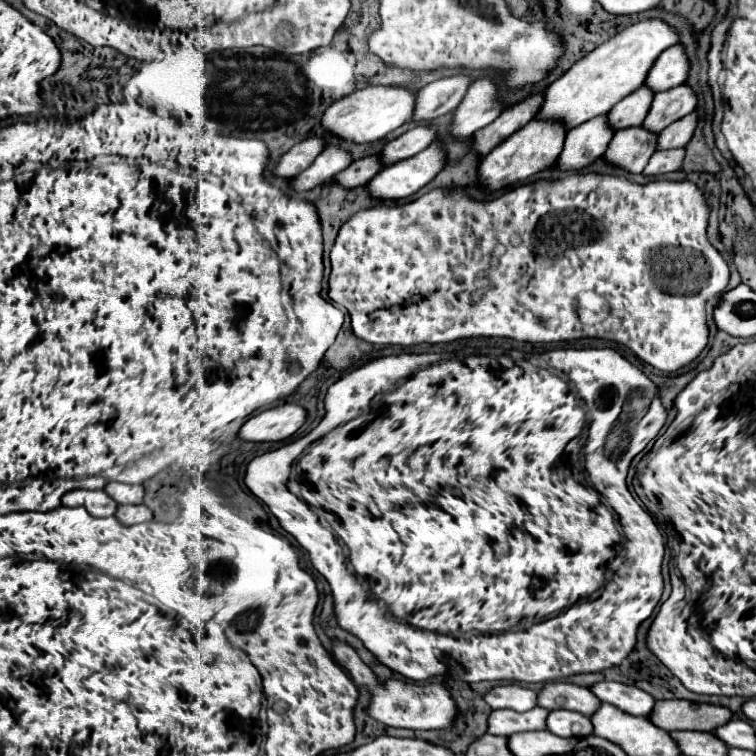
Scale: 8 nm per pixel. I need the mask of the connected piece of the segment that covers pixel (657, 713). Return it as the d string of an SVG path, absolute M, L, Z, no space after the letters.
M659 700L649 714L655 726L666 731L711 732L733 718L729 708L695 704L689 700Z

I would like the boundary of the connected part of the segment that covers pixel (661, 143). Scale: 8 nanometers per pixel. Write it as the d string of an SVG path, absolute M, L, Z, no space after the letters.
M691 112L685 118L669 124L665 130L657 134L657 150L671 150L671 148L683 148L697 126L697 114Z

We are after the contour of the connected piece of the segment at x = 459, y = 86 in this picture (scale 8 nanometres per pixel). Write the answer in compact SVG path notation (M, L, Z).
M465 74L441 78L437 82L427 84L415 96L415 114L411 116L411 122L421 124L435 120L447 112L453 112L469 86L471 78L467 78Z

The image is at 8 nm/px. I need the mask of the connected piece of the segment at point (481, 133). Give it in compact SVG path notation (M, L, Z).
M533 94L525 102L503 110L497 120L493 120L489 126L475 132L475 136L473 136L475 152L479 156L487 156L495 146L499 146L503 140L507 140L523 124L531 122L533 116L537 114L541 102L543 102L543 94Z

